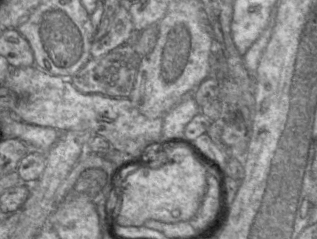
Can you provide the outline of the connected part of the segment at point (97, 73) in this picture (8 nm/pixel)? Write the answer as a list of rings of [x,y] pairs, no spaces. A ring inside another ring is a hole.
[[[124,44],[101,57],[91,57],[70,80],[81,93],[129,98],[140,61],[133,46]]]

